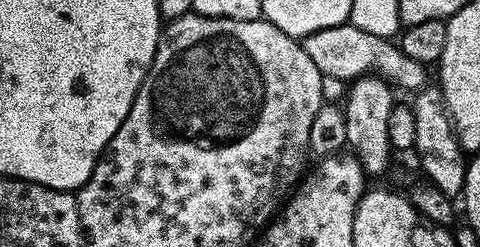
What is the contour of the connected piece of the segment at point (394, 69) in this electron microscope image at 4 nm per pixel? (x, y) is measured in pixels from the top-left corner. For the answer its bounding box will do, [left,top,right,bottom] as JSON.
[302,23,429,91]

